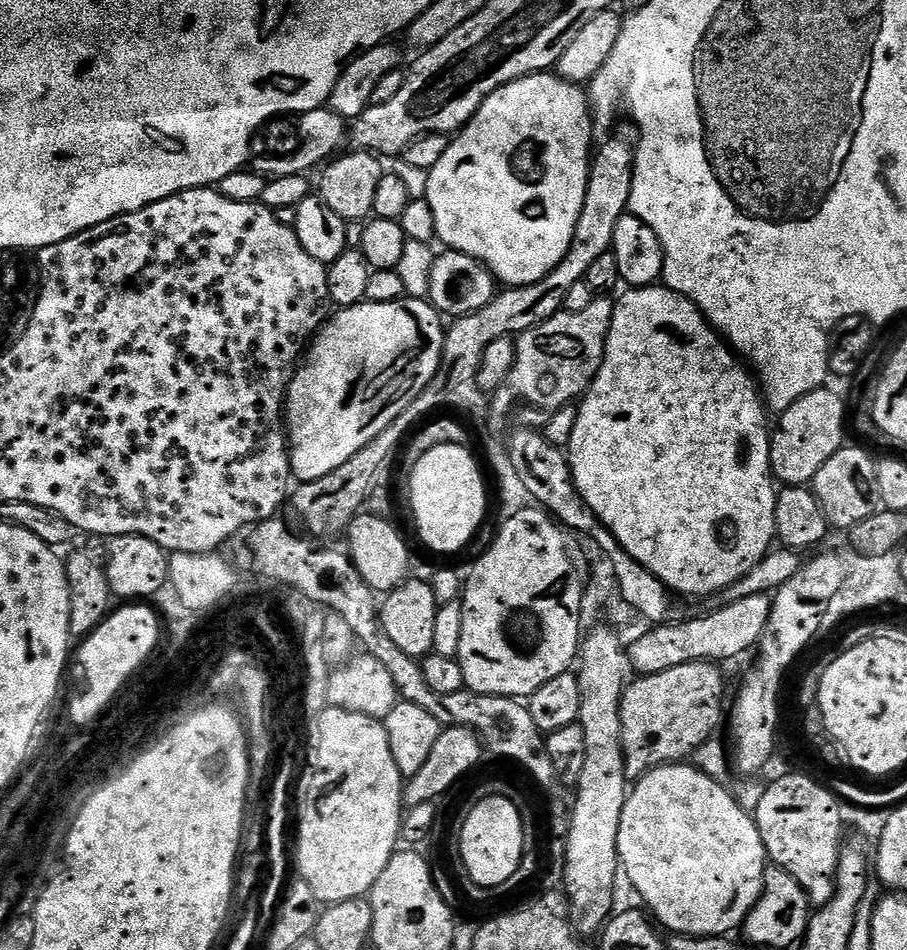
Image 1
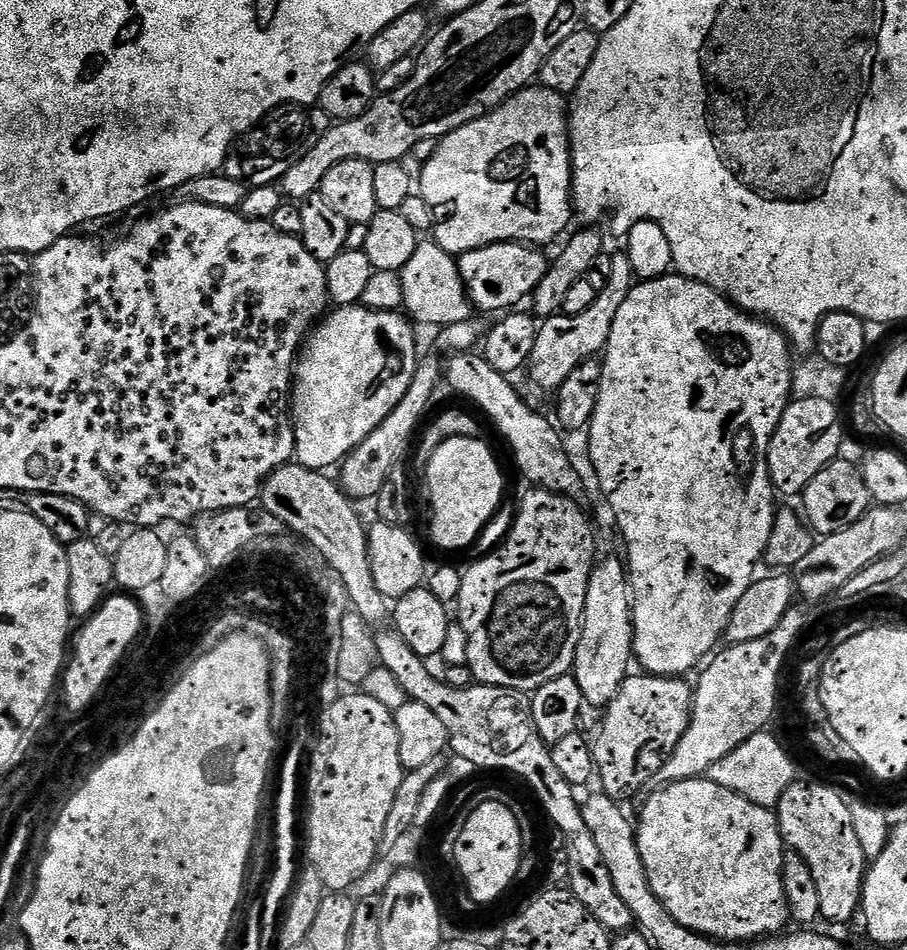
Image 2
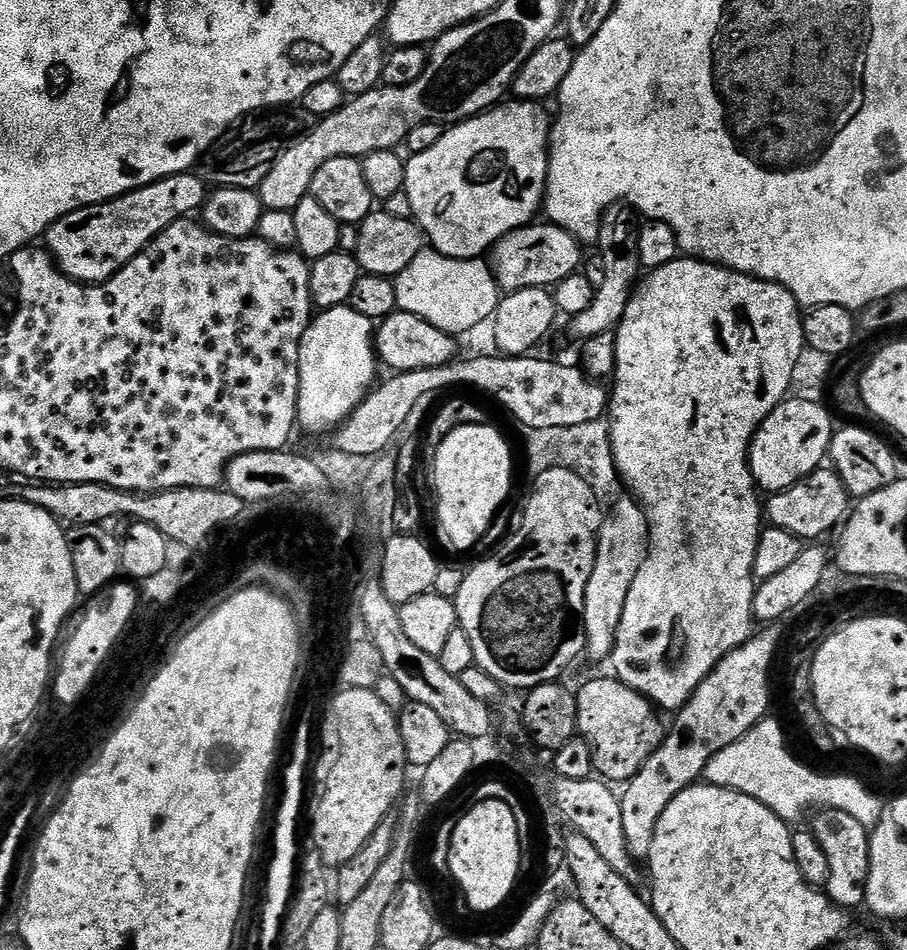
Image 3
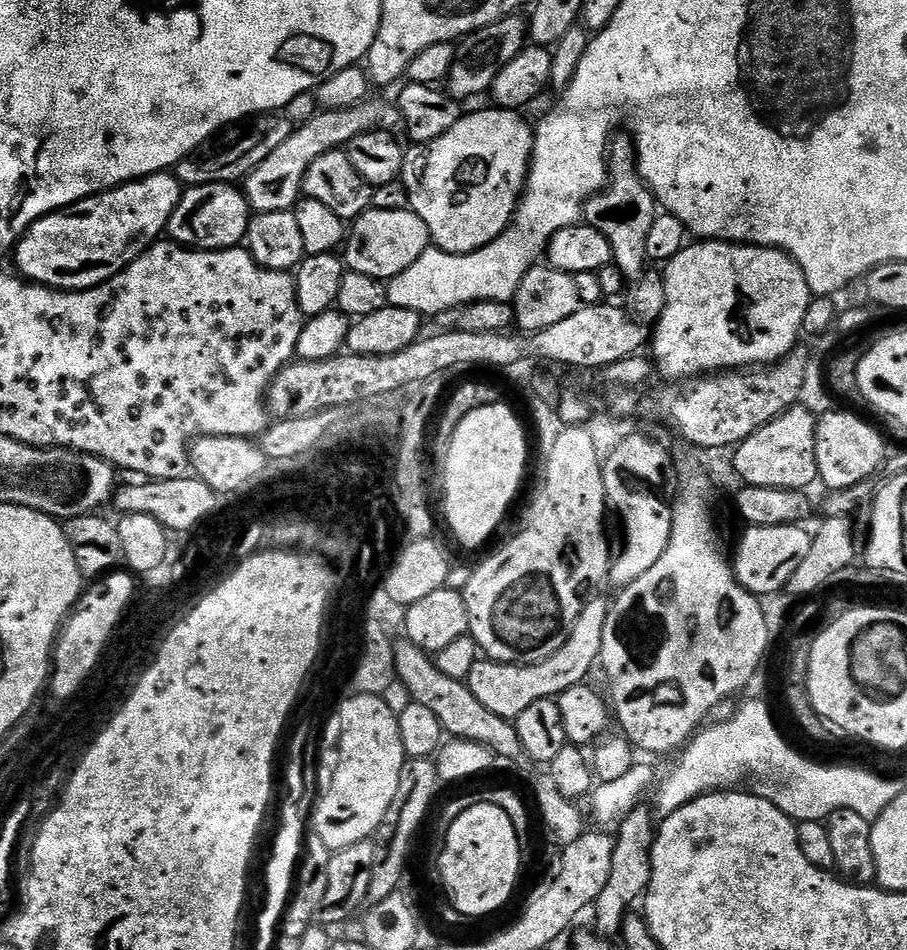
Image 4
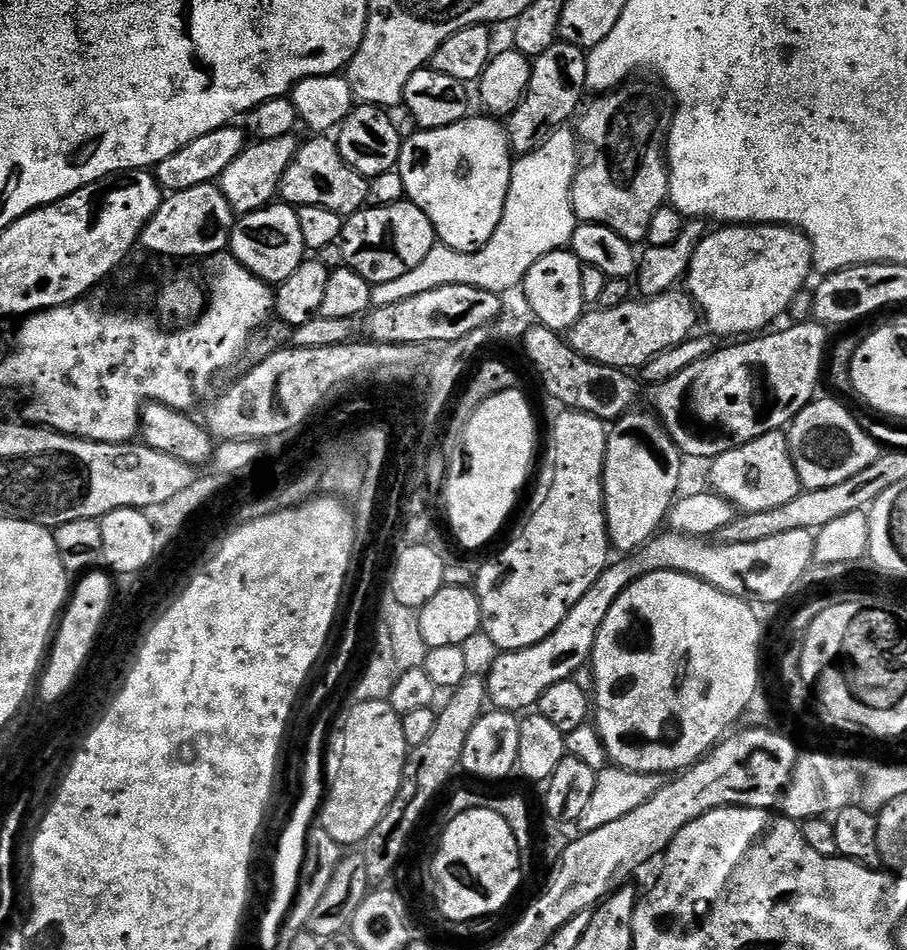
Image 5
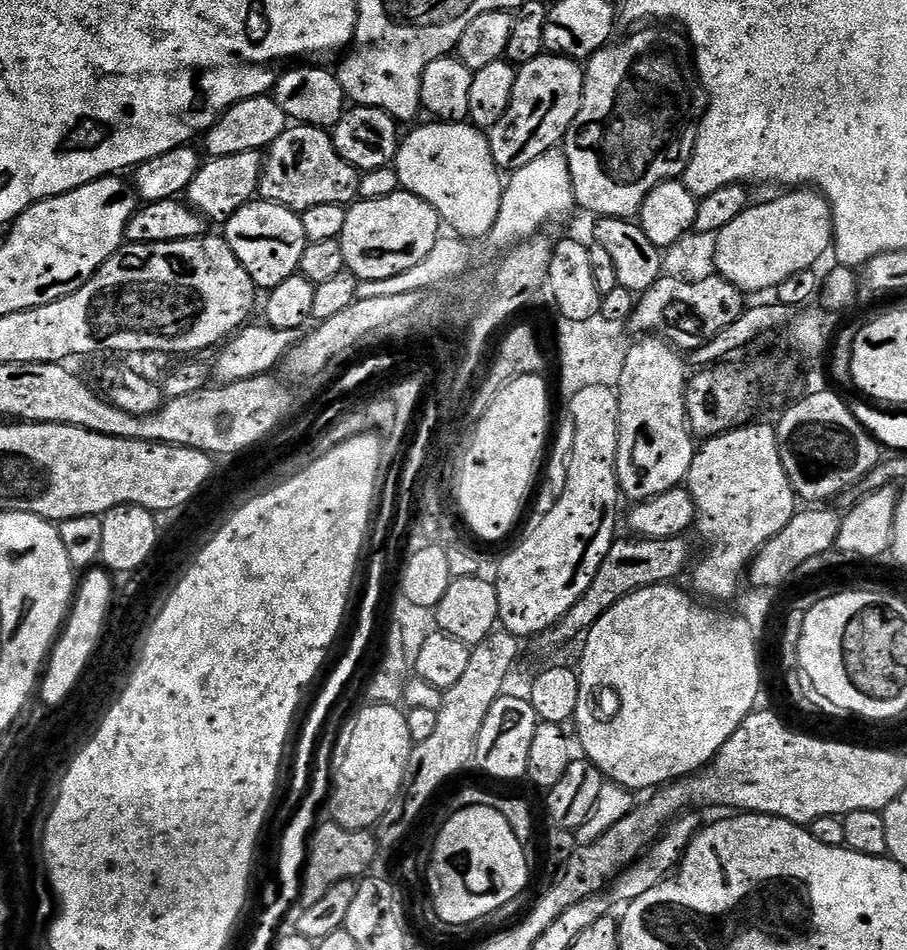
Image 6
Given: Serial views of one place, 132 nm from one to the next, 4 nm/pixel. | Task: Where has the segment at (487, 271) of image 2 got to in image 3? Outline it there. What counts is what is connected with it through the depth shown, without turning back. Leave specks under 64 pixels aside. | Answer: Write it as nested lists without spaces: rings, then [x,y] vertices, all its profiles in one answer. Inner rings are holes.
[[[533,222],[523,228],[515,228],[491,249],[490,267],[505,293],[527,288],[551,289],[558,282],[562,282],[562,278],[581,271],[585,249],[580,241],[567,228],[560,228],[551,222],[540,223]]]

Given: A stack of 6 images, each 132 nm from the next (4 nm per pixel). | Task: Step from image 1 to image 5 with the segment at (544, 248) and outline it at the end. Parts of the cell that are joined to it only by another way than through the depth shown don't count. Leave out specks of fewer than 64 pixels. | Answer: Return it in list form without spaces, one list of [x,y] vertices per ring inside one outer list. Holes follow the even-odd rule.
[[[487,114],[469,115],[445,128],[425,128],[405,139],[398,171],[406,182],[406,197],[430,218],[439,243],[459,252],[479,252],[490,242],[510,190],[514,153],[508,142],[507,127]]]

